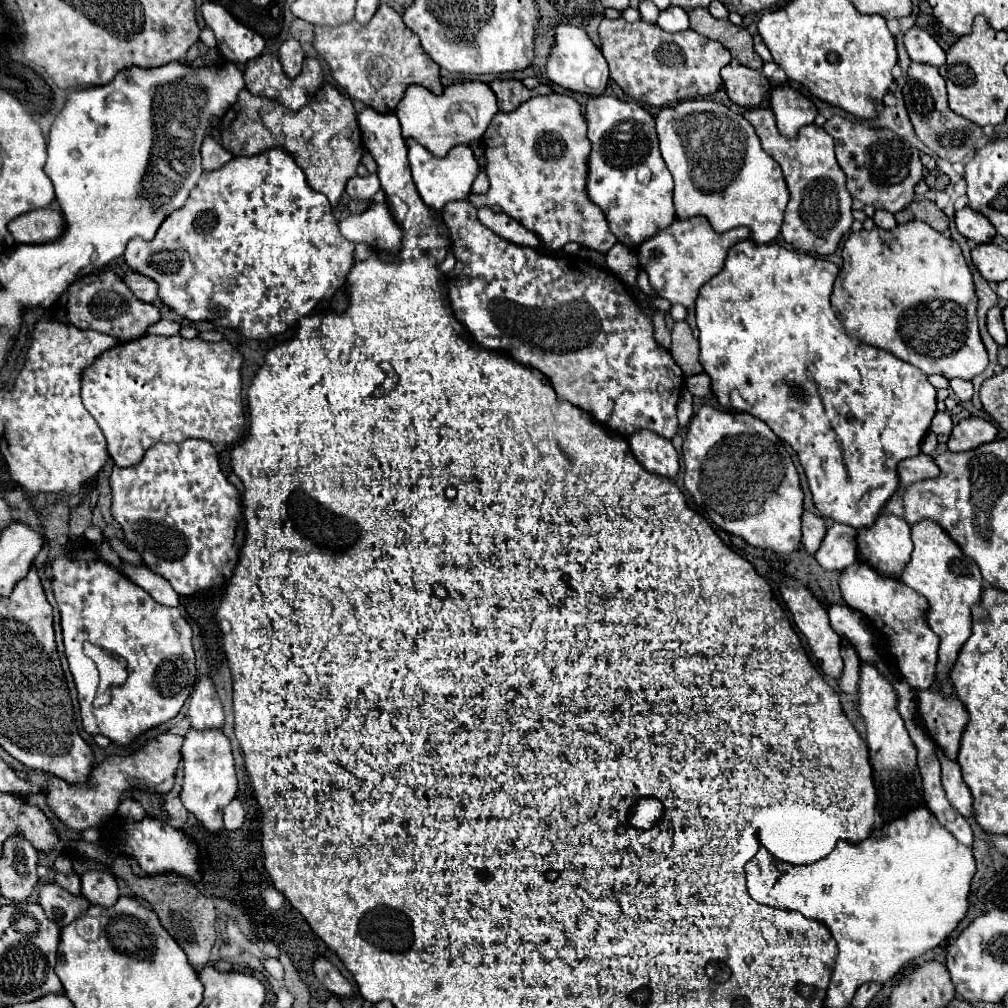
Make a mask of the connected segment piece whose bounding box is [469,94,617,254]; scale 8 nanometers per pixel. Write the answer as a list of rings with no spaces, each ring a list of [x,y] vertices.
[[[549,94],[549,96],[535,96],[535,98],[529,98],[527,102],[523,102],[517,110],[513,110],[513,112],[499,112],[499,114],[495,114],[495,118],[491,120],[491,124],[489,124],[489,128],[487,128],[487,132],[485,132],[485,136],[483,136],[483,146],[485,146],[485,164],[483,164],[483,172],[487,174],[487,178],[489,178],[489,192],[485,194],[485,196],[477,196],[477,194],[471,194],[469,196],[469,200],[477,206],[477,208],[481,208],[483,204],[487,204],[487,206],[501,206],[501,210],[507,214],[507,216],[511,216],[513,220],[517,220],[521,226],[525,226],[527,230],[531,230],[531,232],[535,232],[539,238],[541,238],[541,242],[547,246],[547,248],[551,248],[551,250],[561,250],[567,242],[577,242],[577,244],[583,244],[585,248],[591,248],[591,250],[597,250],[597,252],[607,252],[615,242],[617,242],[617,238],[613,236],[613,232],[611,232],[611,228],[609,228],[609,224],[607,224],[607,220],[605,220],[605,216],[603,216],[603,212],[601,212],[601,208],[597,206],[597,204],[593,204],[591,202],[591,198],[587,196],[587,176],[589,176],[589,154],[591,154],[591,140],[587,138],[587,120],[585,120],[585,116],[583,116],[583,112],[581,112],[581,106],[579,106],[579,102],[575,100],[575,98],[571,98],[571,96],[567,96],[567,94]]]

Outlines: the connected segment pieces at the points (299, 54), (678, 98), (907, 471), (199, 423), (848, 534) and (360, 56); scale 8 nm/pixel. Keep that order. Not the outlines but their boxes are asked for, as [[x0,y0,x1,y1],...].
[[277,38,305,76],[599,18,731,106],[897,452,939,488],[81,334,245,466],[815,522,857,570],[315,4,443,114]]

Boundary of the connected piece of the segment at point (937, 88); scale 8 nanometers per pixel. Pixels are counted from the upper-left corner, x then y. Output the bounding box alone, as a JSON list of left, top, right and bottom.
[903,62,983,162]

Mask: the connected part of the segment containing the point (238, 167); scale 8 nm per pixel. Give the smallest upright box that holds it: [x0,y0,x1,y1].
[123,148,355,340]

